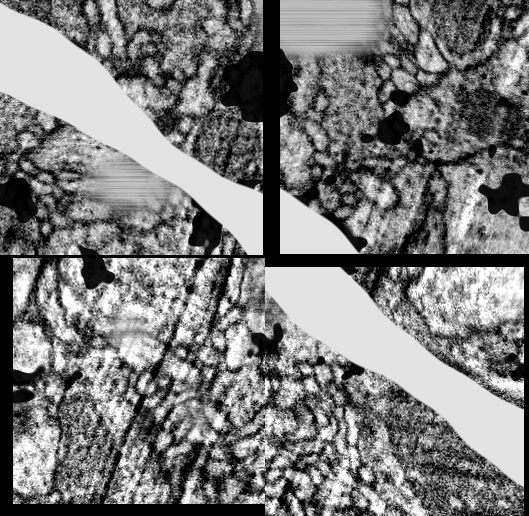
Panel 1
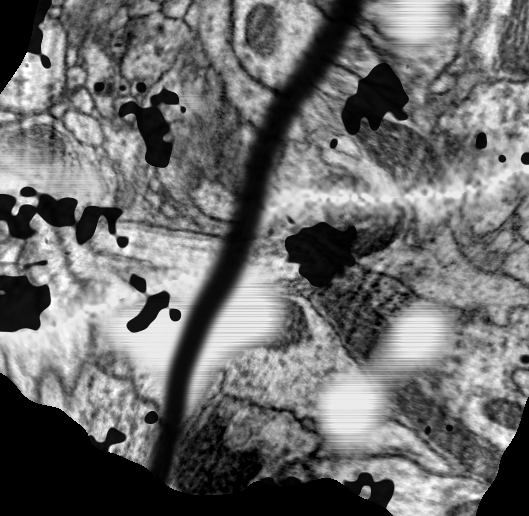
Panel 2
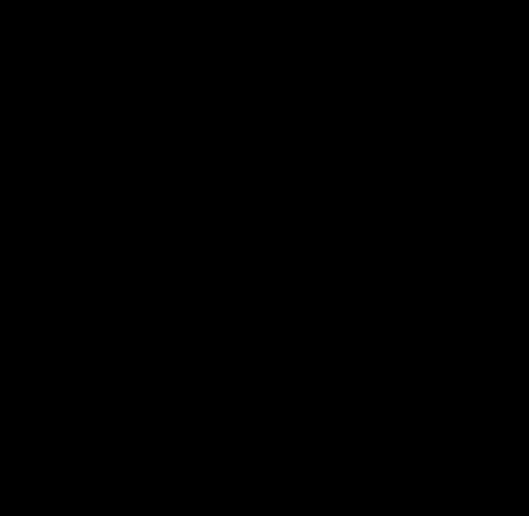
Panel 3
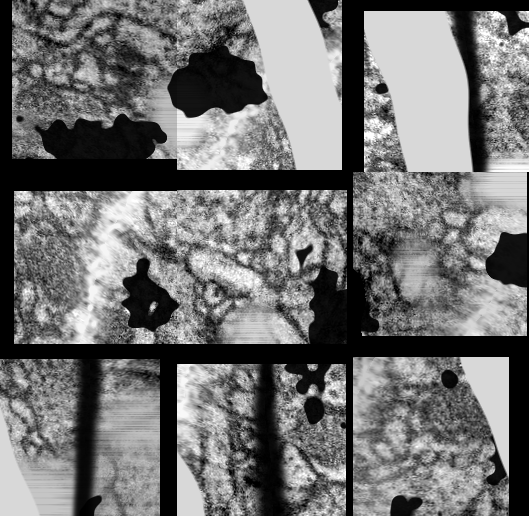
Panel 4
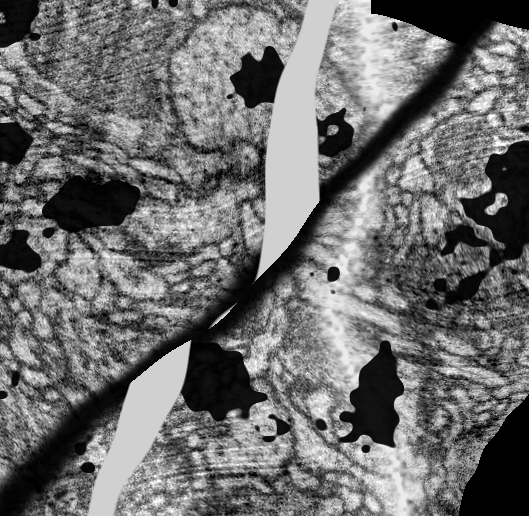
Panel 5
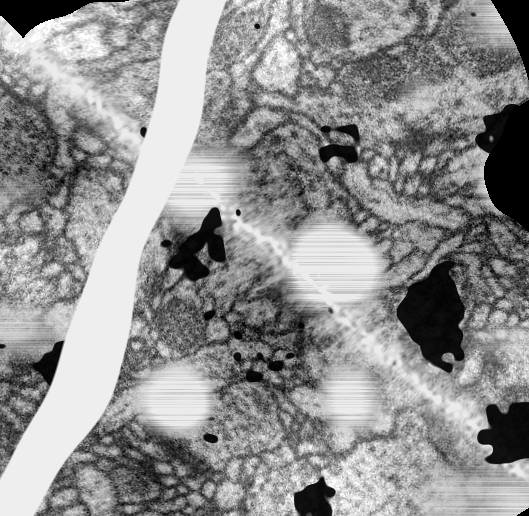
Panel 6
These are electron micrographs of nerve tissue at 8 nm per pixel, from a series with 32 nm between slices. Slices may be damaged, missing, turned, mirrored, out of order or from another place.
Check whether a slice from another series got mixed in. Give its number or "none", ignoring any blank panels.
2

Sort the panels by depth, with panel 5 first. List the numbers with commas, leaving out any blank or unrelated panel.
5, 1, 4, 6

